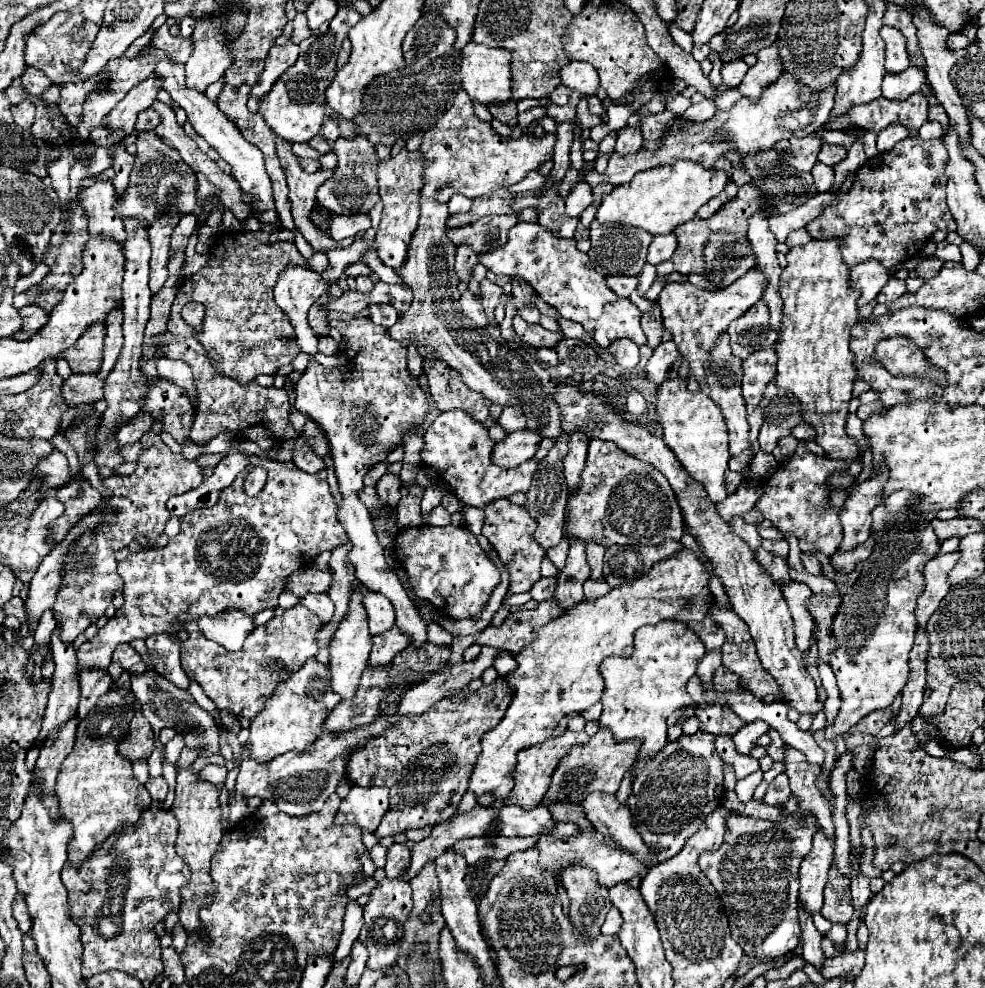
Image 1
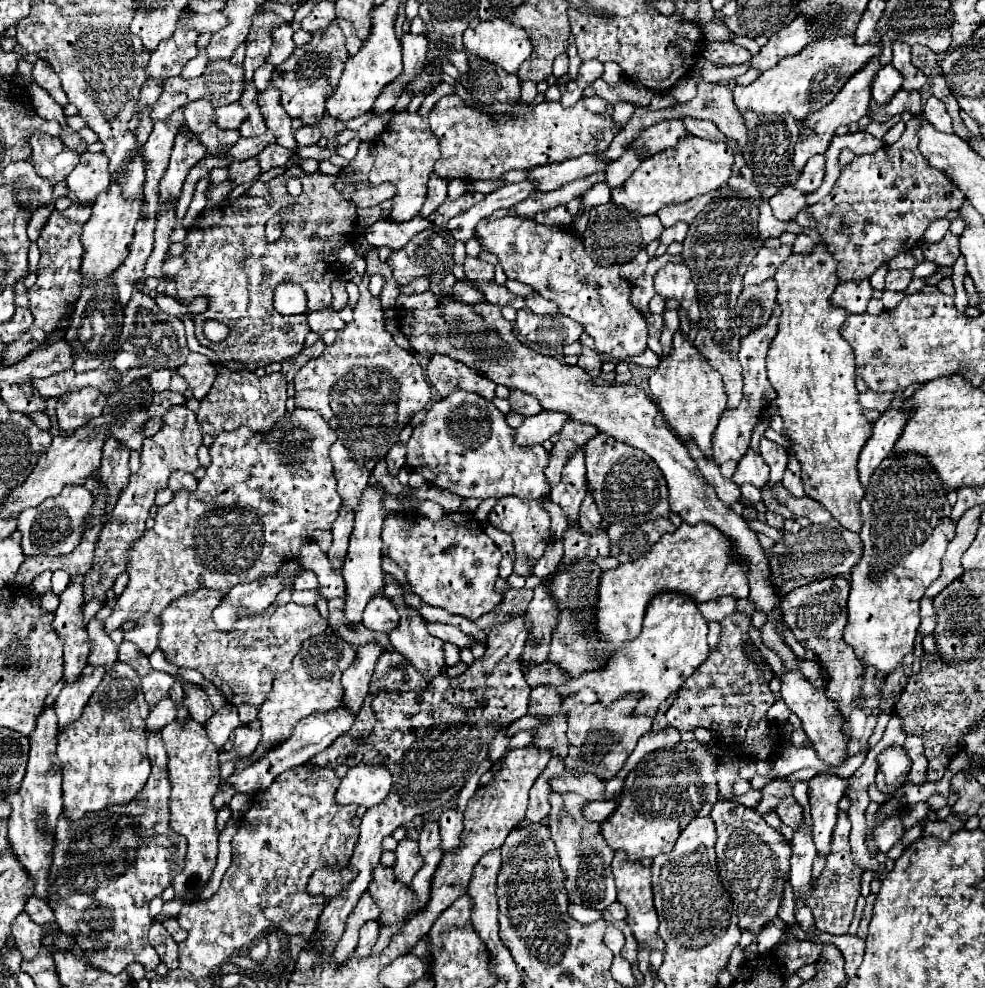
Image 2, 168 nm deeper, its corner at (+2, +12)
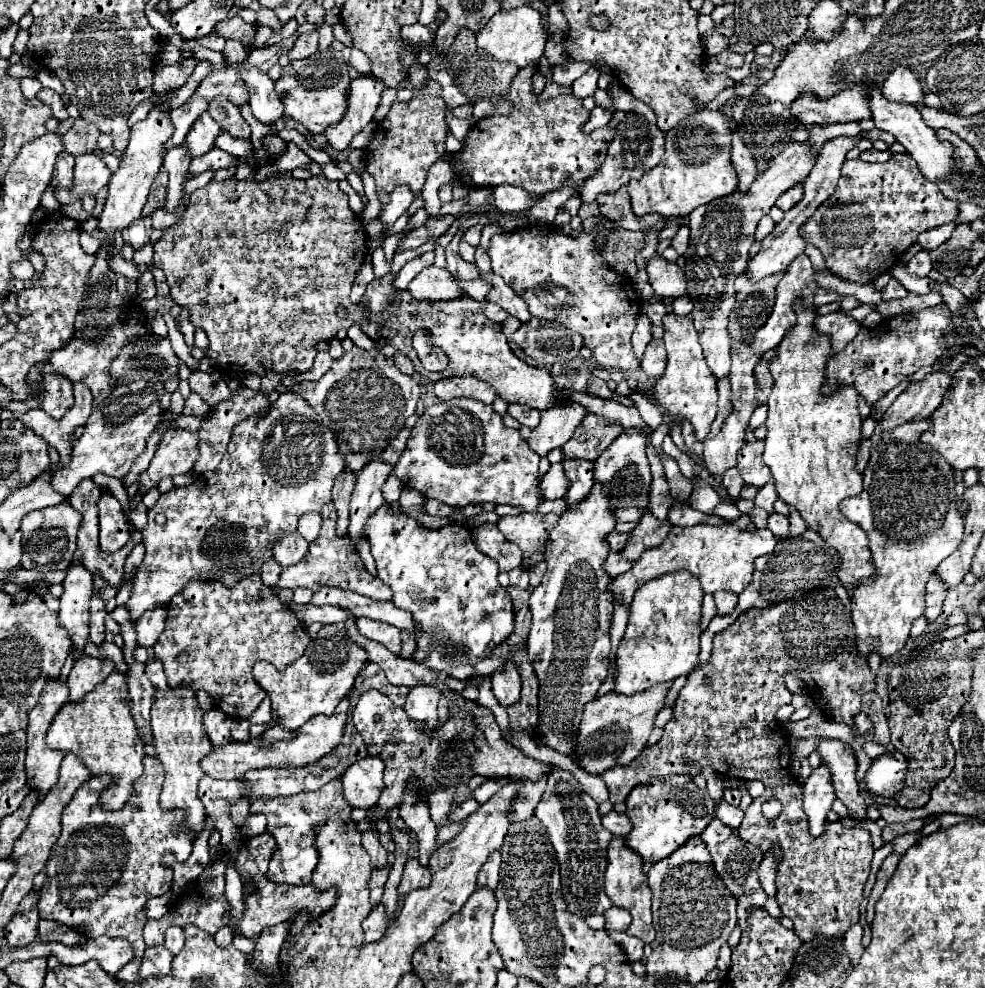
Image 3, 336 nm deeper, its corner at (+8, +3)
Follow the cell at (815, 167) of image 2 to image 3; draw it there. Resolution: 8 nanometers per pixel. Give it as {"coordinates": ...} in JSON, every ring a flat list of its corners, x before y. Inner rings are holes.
{"coordinates":[[798,183,796,187,792,187,784,195,780,195,780,199,776,201,776,207,780,207,782,211,788,211,802,199,802,195,804,195,804,187,802,187,802,183]]}

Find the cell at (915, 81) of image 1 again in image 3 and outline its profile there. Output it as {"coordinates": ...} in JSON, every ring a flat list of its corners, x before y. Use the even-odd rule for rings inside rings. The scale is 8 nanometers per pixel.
{"coordinates":[[860,85,856,89,840,91,838,95,830,97,828,101,818,101,812,93,800,95,790,107,790,113,804,125,812,123,846,123,846,121,858,121,868,119,868,91,872,91,876,85]]}

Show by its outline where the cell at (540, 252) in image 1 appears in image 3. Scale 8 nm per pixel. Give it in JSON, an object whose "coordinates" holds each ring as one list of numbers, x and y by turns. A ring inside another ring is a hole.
{"coordinates":[[532,225,522,231,510,231,510,233,496,233,492,235,490,243,490,261,492,271,504,279,506,285,510,285,530,307,530,313,540,319,556,321,570,331,584,337,584,347,592,351,592,357,602,365,604,369,618,369,618,371,636,371,640,367,640,361,636,359,630,343,630,335,636,325,636,317,640,313,642,297,634,291,632,281,612,269,606,267,604,259,600,259,598,249,594,247,594,231,580,233,578,237,564,235,560,231]]}

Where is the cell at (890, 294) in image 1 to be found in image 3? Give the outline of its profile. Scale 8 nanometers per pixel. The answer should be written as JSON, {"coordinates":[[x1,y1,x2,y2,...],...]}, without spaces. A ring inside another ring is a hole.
{"coordinates":[[890,279,888,281,888,285,882,289,882,297,884,297,884,301,892,301,892,299,902,299,902,297,906,297,908,295,908,291,904,289,904,285,902,283,898,283,896,279]]}

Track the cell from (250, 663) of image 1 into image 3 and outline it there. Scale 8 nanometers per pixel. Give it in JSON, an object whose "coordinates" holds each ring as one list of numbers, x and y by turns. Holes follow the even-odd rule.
{"coordinates":[[254,573,248,575,248,579,242,579,236,587,224,587,222,583,210,583,210,581,188,583,188,587,184,587,184,591,180,591,180,595,176,595,172,603,168,603,166,627,158,643,154,645,154,655,164,665,164,673,172,689,180,687,190,687,194,691,204,689,212,697,214,707,218,707,220,711,224,711,234,719,248,719,252,711,256,711,256,707,266,697,266,691,252,677,254,663,270,661,278,671,284,671,284,667,288,667,288,663,298,659,312,641,310,635,304,631,304,625,288,605,282,605,278,597,264,597,262,593,270,591,262,583,260,575],[288,623,290,623,290,635,288,629,286,631,266,629,268,625,288,627]]}

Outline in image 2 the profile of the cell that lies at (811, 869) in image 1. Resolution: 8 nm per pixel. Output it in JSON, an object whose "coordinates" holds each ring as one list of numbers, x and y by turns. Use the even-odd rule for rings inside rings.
{"coordinates":[[832,770,818,772,810,782,810,808,812,808,812,820,814,820,814,844,820,856,826,856,830,852,830,840,832,840,832,828,836,824,838,814,838,802,844,796,844,780,834,774]]}

